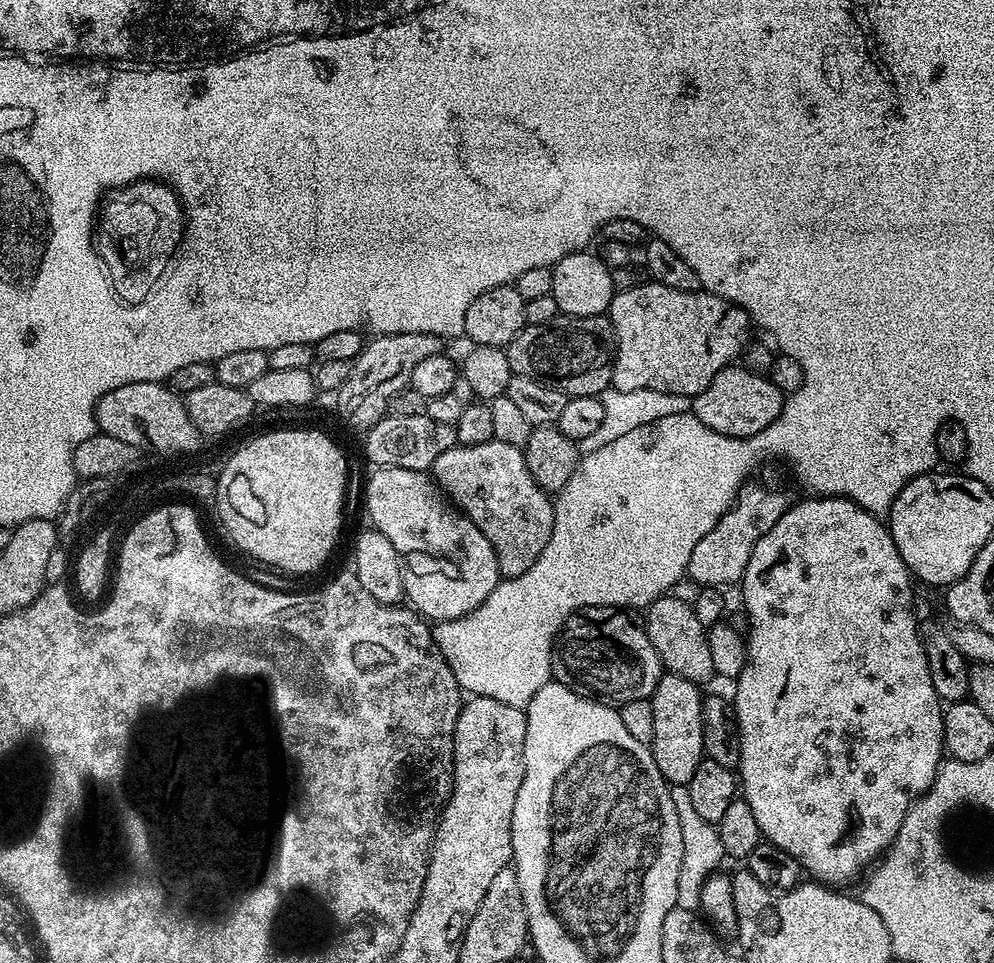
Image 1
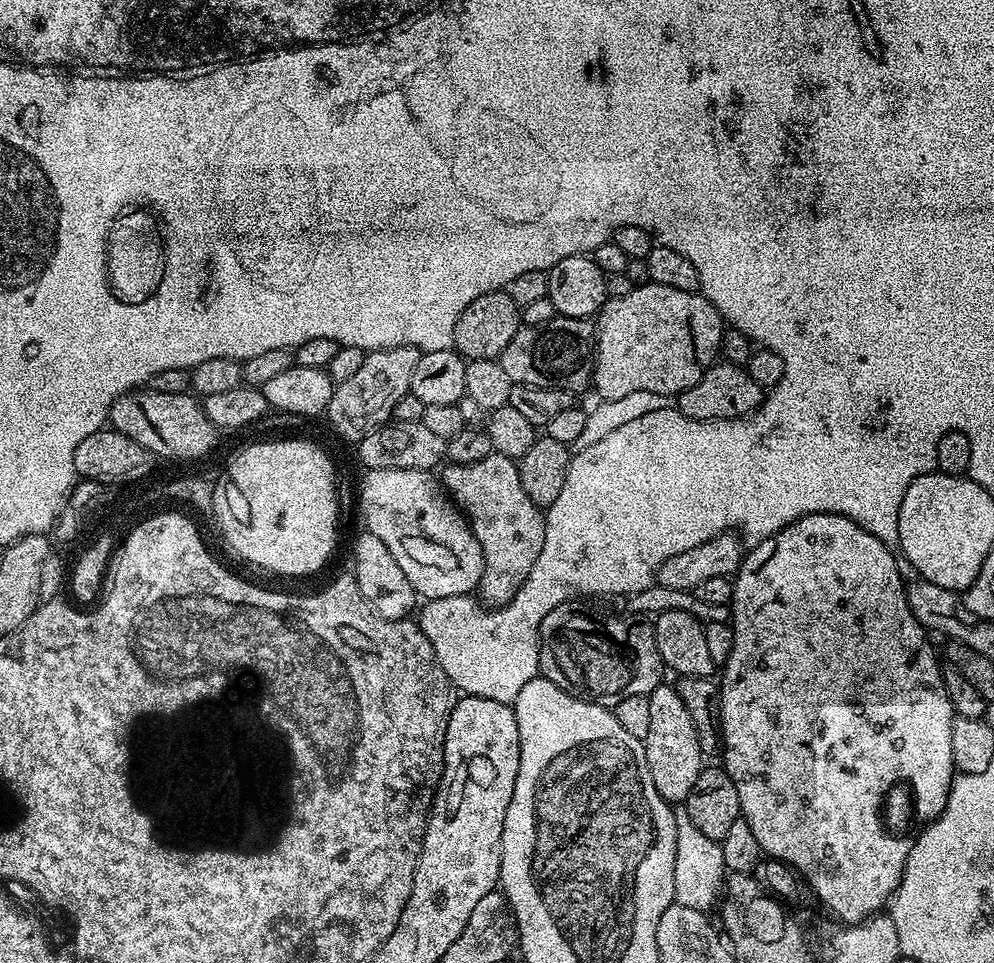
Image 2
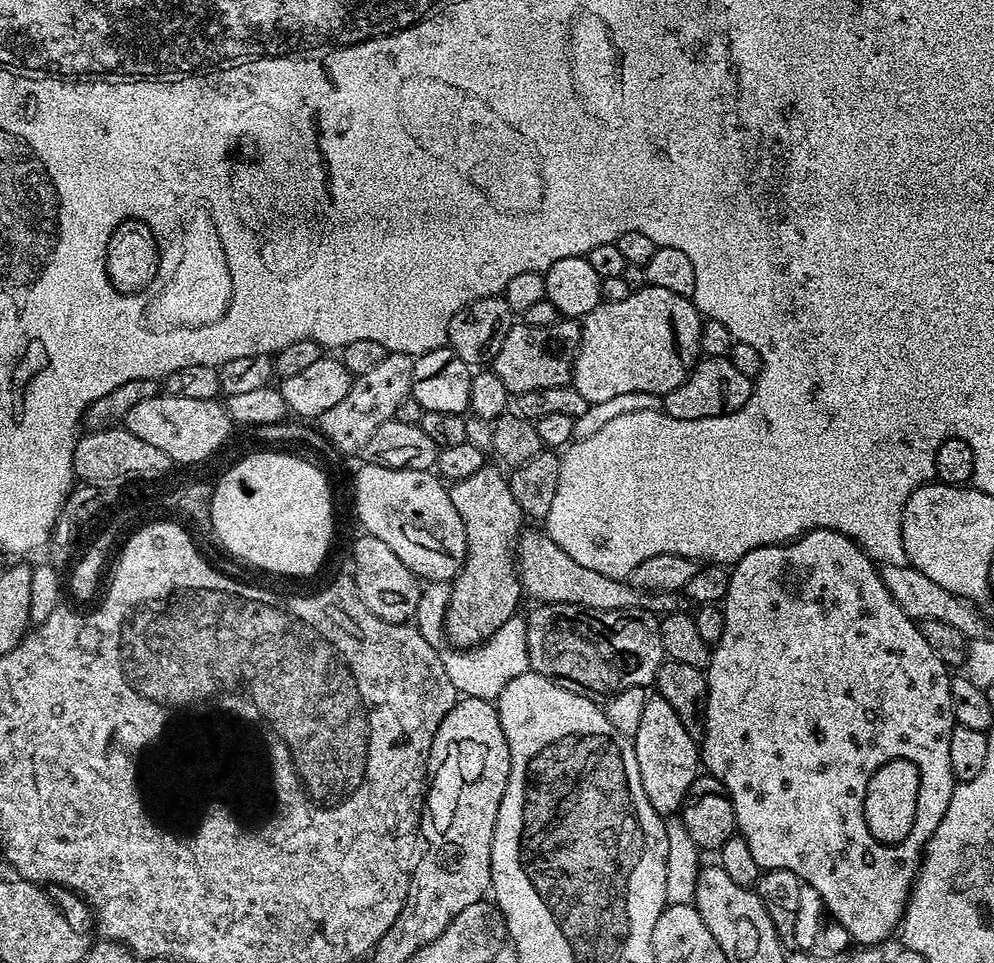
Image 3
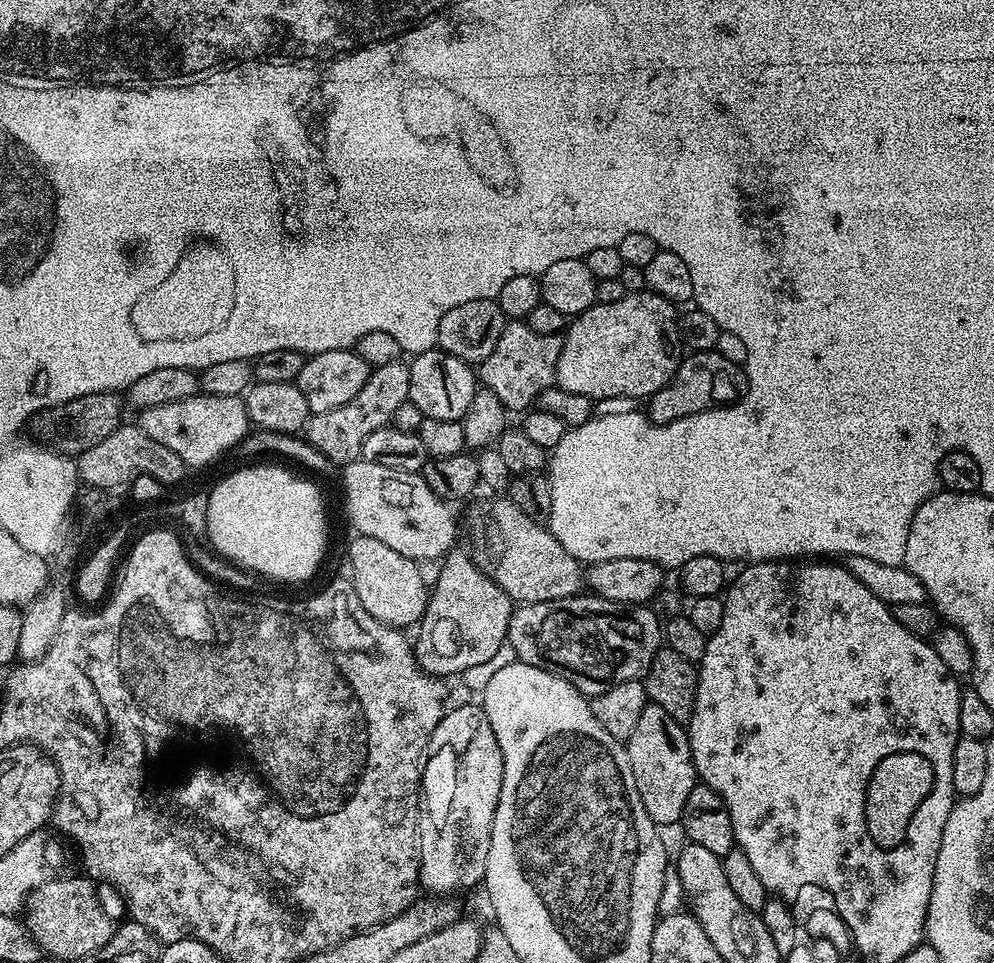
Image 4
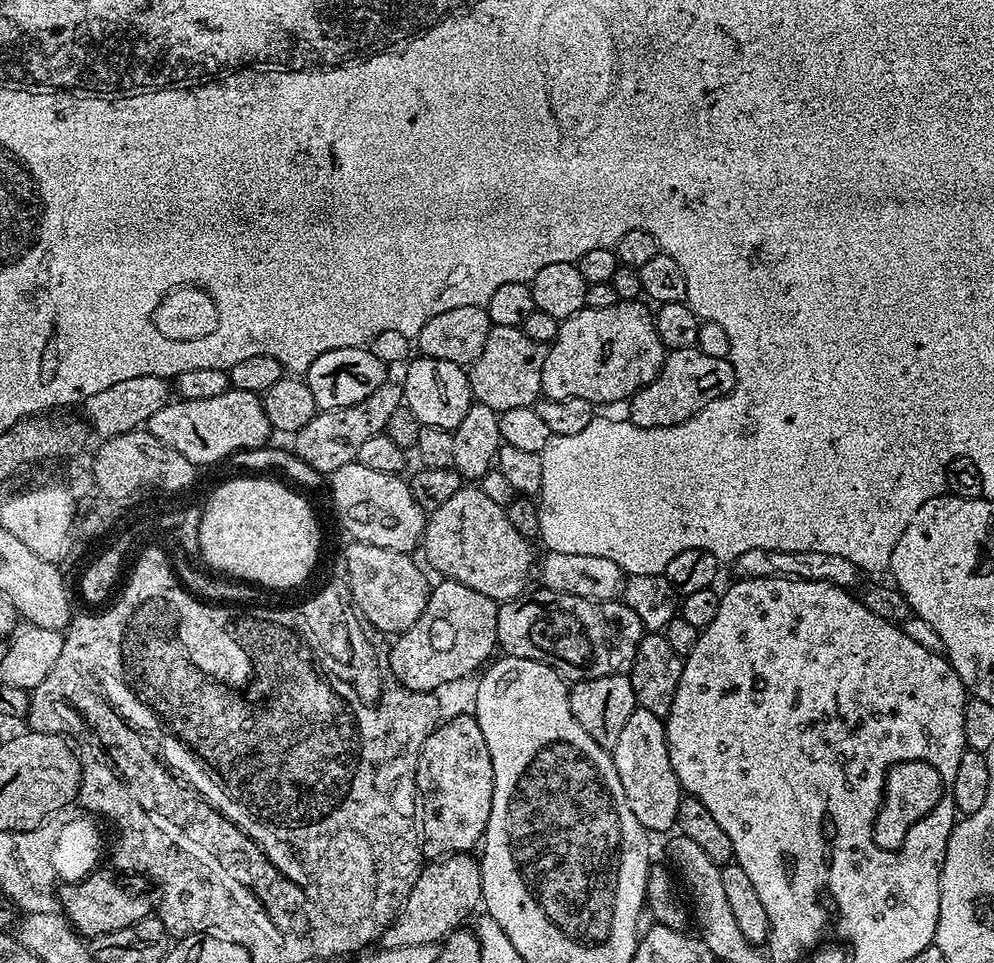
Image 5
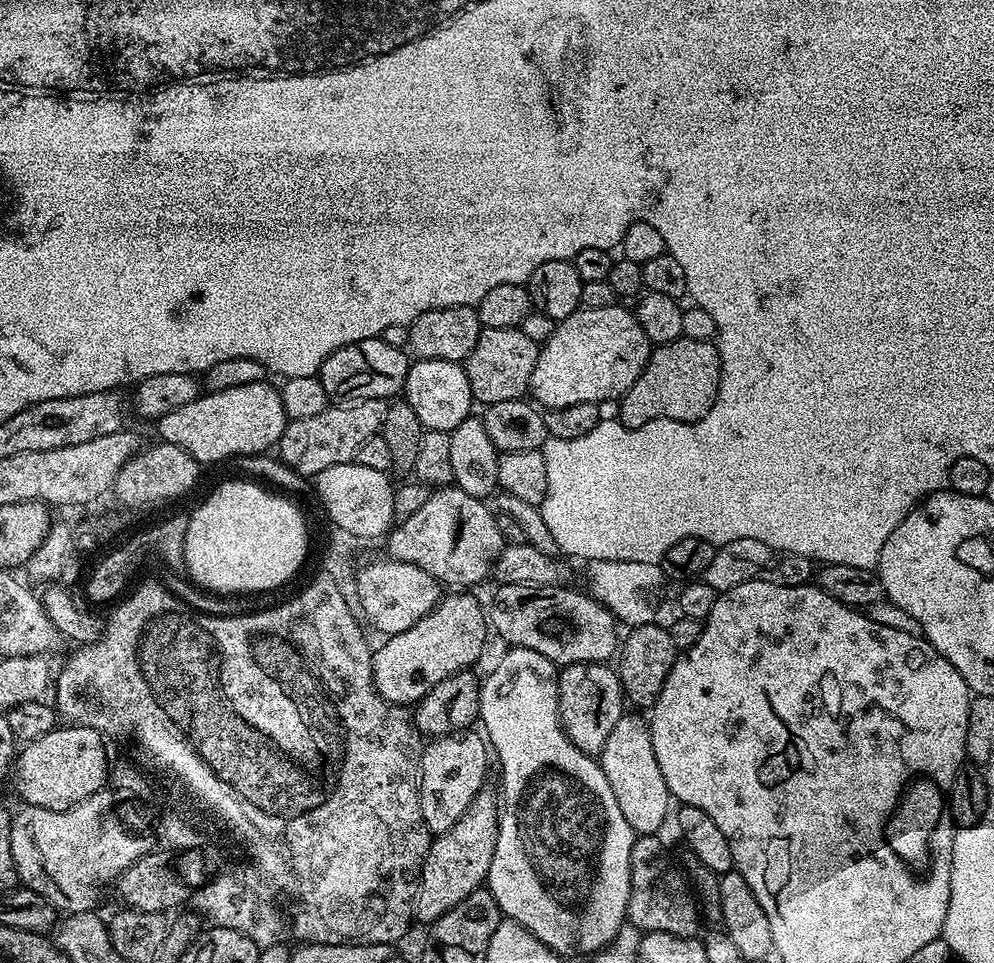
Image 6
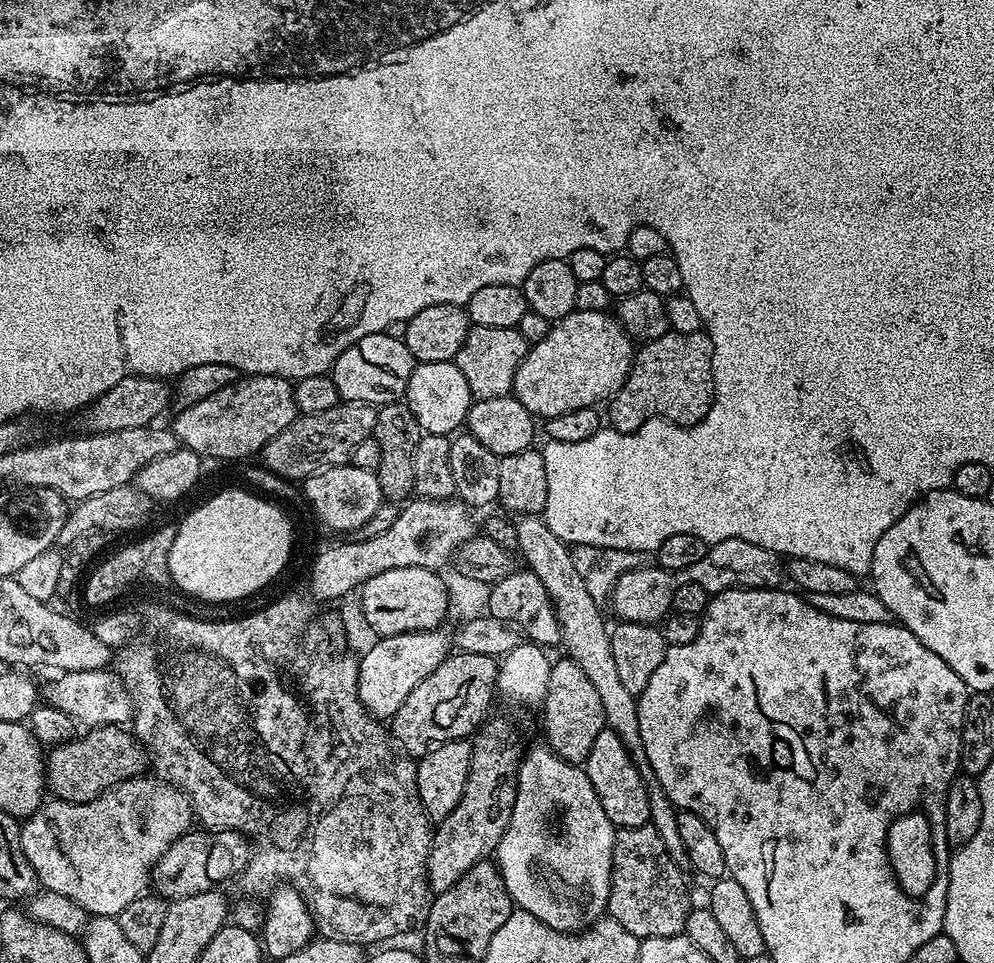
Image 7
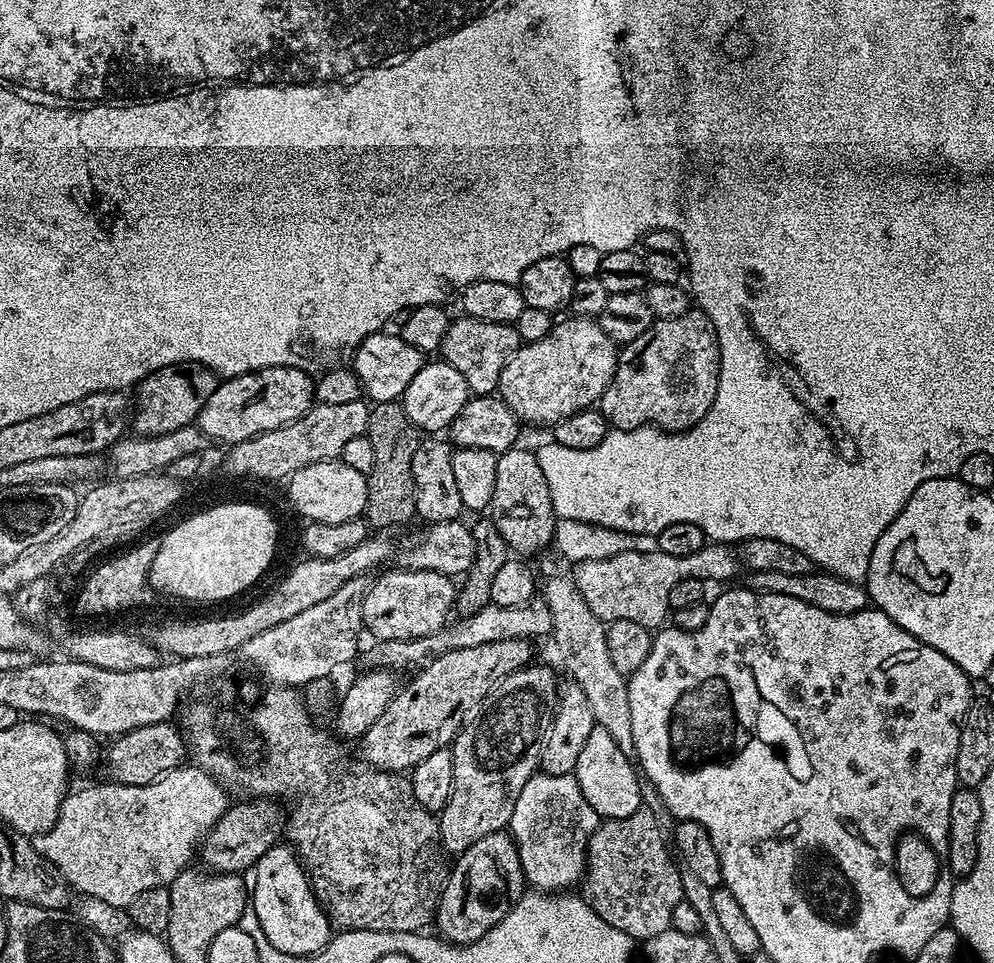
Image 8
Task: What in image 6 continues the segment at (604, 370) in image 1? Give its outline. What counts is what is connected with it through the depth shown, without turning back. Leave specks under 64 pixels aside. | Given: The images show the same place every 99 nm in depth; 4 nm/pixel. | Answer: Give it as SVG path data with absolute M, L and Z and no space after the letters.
M481 327L478 342L464 364L473 401L487 406L494 402L525 399L530 392L528 383L534 374L534 362L538 362L539 353L540 345L530 342L520 328Z

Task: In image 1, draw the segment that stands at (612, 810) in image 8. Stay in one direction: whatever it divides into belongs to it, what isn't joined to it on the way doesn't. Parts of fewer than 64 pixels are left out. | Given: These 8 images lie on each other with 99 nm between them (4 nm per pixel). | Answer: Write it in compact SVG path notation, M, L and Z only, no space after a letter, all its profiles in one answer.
M661 675L650 697L654 710L654 738L650 745L658 770L669 785L685 784L694 778L704 754L704 696L701 685L681 676Z

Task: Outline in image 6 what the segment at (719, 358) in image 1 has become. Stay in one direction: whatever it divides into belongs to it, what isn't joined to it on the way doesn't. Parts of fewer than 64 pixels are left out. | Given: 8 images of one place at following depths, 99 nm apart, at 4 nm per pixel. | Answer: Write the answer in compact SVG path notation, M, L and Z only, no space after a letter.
M617 302L606 306L606 310L577 308L574 314L559 321L545 344L540 345L538 362L534 362L534 374L528 387L530 396L541 409L578 406L578 402L600 404L604 400L619 401L638 382L646 362L650 358L654 345L646 338L642 326L638 326L636 313L631 307L623 308Z

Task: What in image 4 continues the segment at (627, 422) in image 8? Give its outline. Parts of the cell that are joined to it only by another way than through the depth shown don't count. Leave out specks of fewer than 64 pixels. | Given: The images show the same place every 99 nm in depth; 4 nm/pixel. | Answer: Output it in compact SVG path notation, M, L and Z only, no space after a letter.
M718 351L694 352L681 359L678 370L653 396L647 397L646 415L653 424L669 424L708 408L727 406L740 399L748 386L748 378L739 364L730 362L730 358L722 358Z

